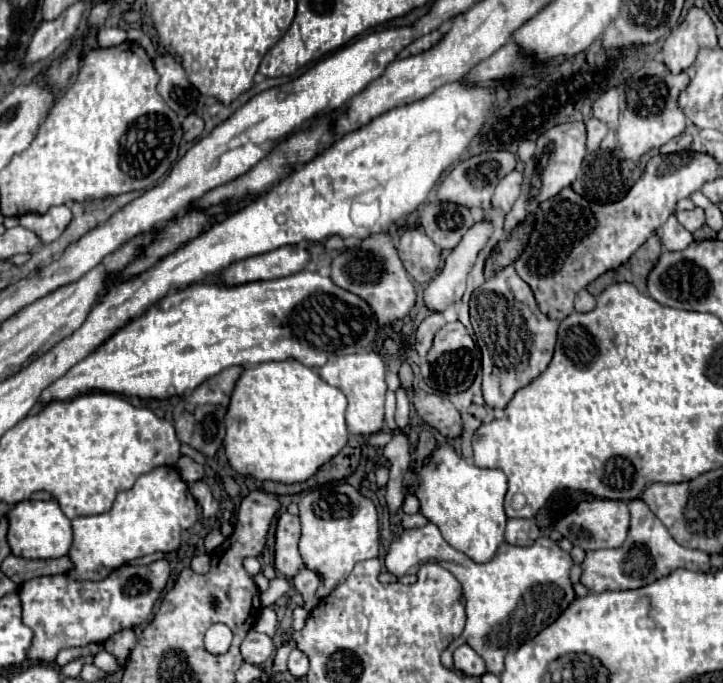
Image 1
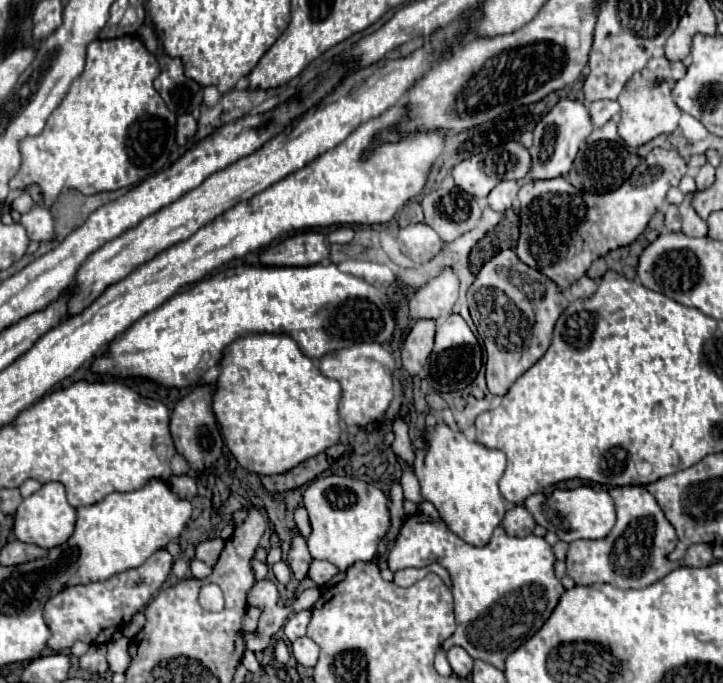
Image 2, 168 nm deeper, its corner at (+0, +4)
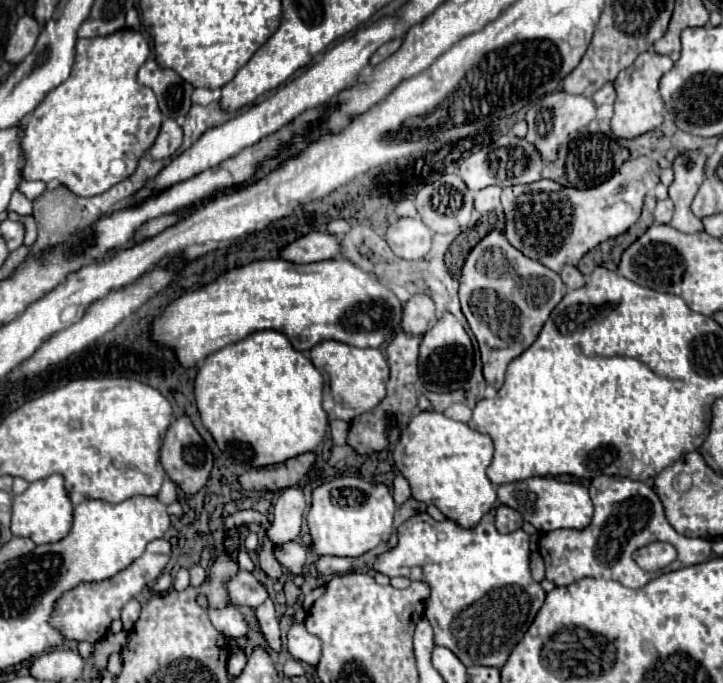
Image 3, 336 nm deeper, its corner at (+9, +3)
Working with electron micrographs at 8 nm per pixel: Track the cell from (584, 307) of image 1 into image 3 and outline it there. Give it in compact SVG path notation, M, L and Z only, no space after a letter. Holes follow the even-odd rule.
M564 266L562 270L562 282L570 288L570 290L576 290L576 288L582 288L584 286L584 276L578 272L576 266Z

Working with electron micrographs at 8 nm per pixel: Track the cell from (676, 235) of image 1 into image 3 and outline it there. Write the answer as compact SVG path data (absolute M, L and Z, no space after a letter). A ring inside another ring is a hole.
M666 198L666 200L660 200L660 202L656 204L656 210L654 210L654 218L656 218L656 224L670 224L670 218L672 218L672 210L674 210L674 206L672 206L670 198Z

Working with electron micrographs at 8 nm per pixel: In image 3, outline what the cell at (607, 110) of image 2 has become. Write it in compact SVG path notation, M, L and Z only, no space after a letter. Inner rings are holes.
M606 84L602 90L598 90L598 94L592 96L592 102L594 102L596 106L602 106L602 104L614 104L614 100L616 100L616 92L614 92L612 84Z

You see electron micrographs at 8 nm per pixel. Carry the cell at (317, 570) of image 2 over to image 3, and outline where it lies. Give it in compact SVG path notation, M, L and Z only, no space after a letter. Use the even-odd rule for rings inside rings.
M396 530L392 532L390 540L382 542L378 548L366 552L364 556L360 558L338 558L338 556L320 556L316 560L316 570L320 576L324 578L330 578L330 576L336 576L336 574L344 574L344 572L350 572L350 570L356 570L356 568L362 568L366 566L370 560L374 560L378 554L386 552L386 550L392 550L396 546L398 538L396 538Z

